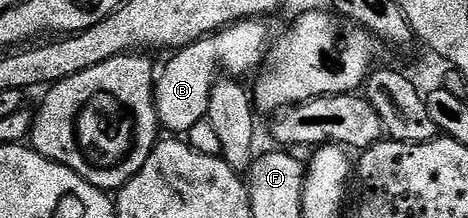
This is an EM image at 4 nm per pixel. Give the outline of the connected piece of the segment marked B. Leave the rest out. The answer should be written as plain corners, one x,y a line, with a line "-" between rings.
255,18
236,22
207,38
200,38
198,42
180,47
170,57
174,58
166,64
165,71
156,75
153,94
153,99
157,102
158,123
164,129
166,126
170,135
188,135
189,130
195,128
195,124
206,121
213,84
219,78
217,69
226,70
224,73
229,76
249,73
252,75
264,63
271,45
269,30
265,25
264,21

